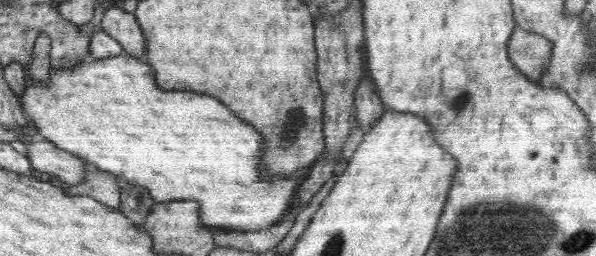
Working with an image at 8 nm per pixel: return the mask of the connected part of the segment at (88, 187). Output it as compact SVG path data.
M88 171L81 184L65 186L70 195L87 195L118 209L121 201L121 178L109 171Z

